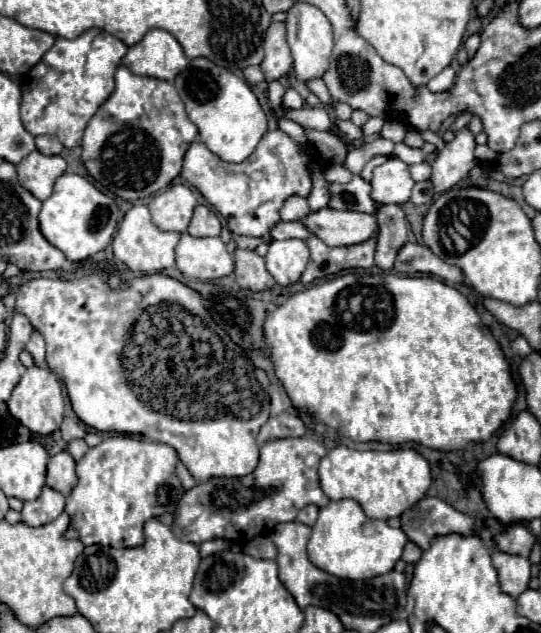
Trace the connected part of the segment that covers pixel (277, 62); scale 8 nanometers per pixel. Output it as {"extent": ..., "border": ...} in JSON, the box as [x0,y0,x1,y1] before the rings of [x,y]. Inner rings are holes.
{"extent":[262,23,292,81],"border":[[[272,23],[266,31],[264,39],[266,57],[262,61],[262,71],[266,81],[274,81],[284,77],[292,69],[292,55],[286,43],[286,23]]]}

